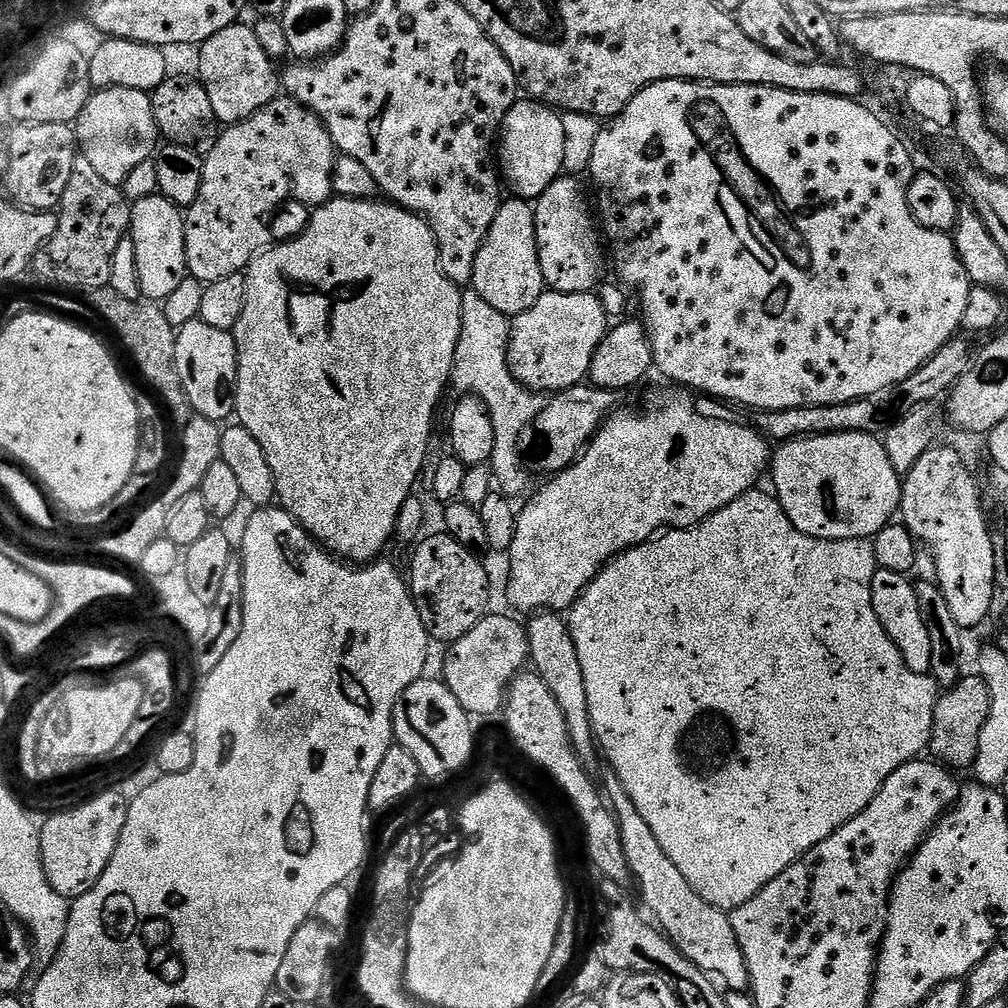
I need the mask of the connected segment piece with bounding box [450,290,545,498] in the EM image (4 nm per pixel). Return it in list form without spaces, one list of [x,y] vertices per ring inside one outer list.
[[[468,290],[463,293],[462,334],[458,338],[458,350],[454,354],[454,366],[450,381],[457,393],[477,396],[490,410],[494,422],[494,454],[490,461],[492,474],[497,485],[504,484],[503,495],[517,498],[527,493],[528,472],[520,457],[520,439],[524,431],[536,423],[536,415],[544,408],[545,401],[530,388],[517,382],[508,369],[508,329],[509,317],[503,316],[490,302],[483,300],[477,292]]]

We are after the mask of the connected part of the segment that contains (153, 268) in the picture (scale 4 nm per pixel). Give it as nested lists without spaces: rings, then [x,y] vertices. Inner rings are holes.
[[[159,194],[135,201],[131,205],[131,209],[130,239],[134,242],[134,254],[138,254],[140,291],[149,301],[163,302],[167,296],[174,294],[174,290],[178,290],[178,286],[182,286],[182,282],[189,275],[188,259],[186,258],[186,234],[184,233],[185,213],[177,204]]]

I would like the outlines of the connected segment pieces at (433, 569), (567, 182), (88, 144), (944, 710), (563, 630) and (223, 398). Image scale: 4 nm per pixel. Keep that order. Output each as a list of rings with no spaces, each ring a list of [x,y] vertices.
[[[425,535],[419,541],[421,544],[412,556],[410,587],[412,601],[418,606],[418,614],[429,637],[433,641],[441,640],[444,646],[451,646],[470,634],[470,630],[474,630],[474,626],[484,619],[489,611],[490,597],[483,559],[477,553],[466,550],[466,546],[452,536],[439,535]]]
[[[568,174],[561,175],[560,179],[554,181],[534,204],[538,258],[542,266],[544,283],[553,292],[590,292],[602,280],[600,278],[600,244],[602,248],[602,236],[598,231],[593,209],[592,212],[588,209],[588,200],[584,197],[584,192],[580,189],[580,184],[576,180],[579,179]]]
[[[102,88],[93,91],[74,127],[79,155],[94,166],[98,178],[117,186],[123,185],[126,174],[130,174],[138,162],[150,159],[158,148],[152,98],[142,90]]]
[[[978,674],[965,675],[936,701],[930,741],[931,755],[949,769],[971,769],[976,763],[978,738],[982,735],[982,726],[986,726],[986,714],[990,714],[990,690],[987,682]]]
[[[545,610],[533,615],[529,620],[531,621],[527,621],[526,624],[529,659],[536,674],[546,682],[546,686],[558,702],[559,709],[563,712],[572,749],[575,750],[576,756],[580,754],[580,746],[598,750],[593,724],[590,722],[582,666],[579,665],[578,652],[574,648],[573,638],[569,634],[565,619],[559,613]]]
[[[200,319],[183,324],[176,333],[176,369],[193,413],[217,422],[233,415],[236,407],[236,375],[241,375],[242,360],[236,357],[238,341],[232,332],[214,330]]]

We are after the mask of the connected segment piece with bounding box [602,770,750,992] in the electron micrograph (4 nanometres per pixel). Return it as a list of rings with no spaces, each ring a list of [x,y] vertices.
[[[605,772],[602,792],[620,822],[622,850],[626,850],[628,869],[632,871],[634,884],[640,887],[645,906],[652,911],[651,919],[693,966],[705,974],[711,974],[721,985],[724,983],[727,991],[748,992],[748,967],[734,938],[731,915],[706,902],[693,890],[690,882],[682,878],[682,870],[678,870],[678,866],[666,858],[666,850],[658,846],[658,838],[654,838],[650,826],[646,826],[646,818],[638,814],[638,806],[634,806],[630,794],[626,794],[626,786],[622,786],[615,772]]]

